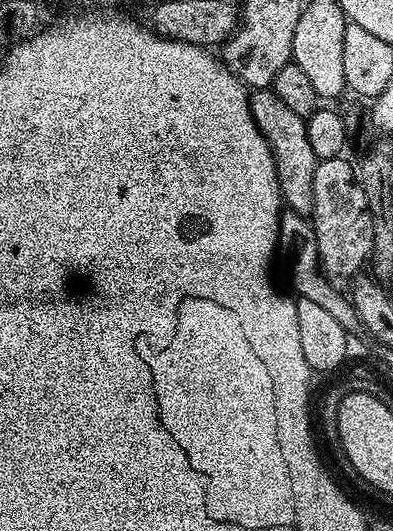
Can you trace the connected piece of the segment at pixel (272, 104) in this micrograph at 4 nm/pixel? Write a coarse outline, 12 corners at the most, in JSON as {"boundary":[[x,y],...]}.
{"boundary":[[273,88],[250,93],[250,110],[274,156],[287,210],[314,208],[319,160],[306,118]]}

